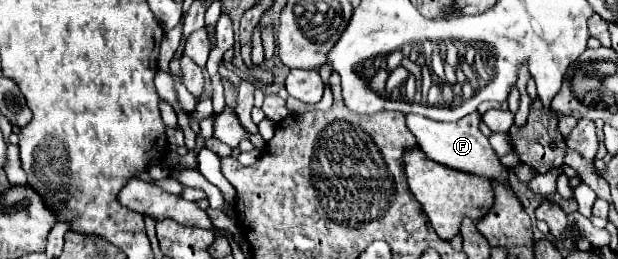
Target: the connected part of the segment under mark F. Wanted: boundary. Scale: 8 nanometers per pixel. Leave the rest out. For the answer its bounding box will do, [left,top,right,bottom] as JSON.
[407,113,511,187]

